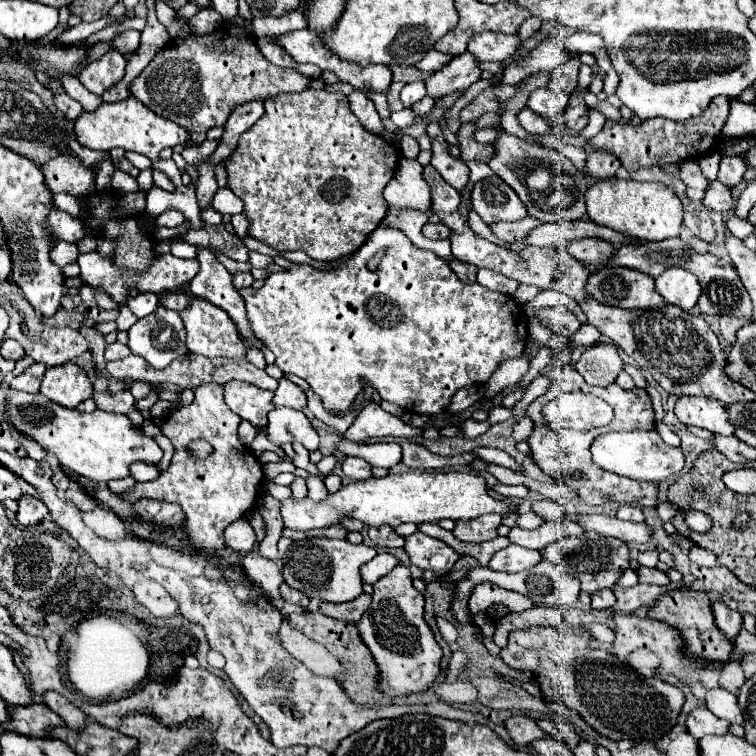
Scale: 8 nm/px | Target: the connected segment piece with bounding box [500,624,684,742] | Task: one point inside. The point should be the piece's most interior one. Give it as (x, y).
(615, 700)

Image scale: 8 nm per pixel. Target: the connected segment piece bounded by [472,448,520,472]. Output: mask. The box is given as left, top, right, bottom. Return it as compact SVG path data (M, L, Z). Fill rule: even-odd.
M476 448L472 454L476 454L478 458L482 458L484 462L494 462L494 464L500 464L504 468L520 472L520 466L506 452L502 452L502 450L496 450L496 448Z

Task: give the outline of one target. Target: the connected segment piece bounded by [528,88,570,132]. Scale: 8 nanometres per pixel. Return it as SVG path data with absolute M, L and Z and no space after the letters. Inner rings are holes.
M538 88L530 94L528 108L534 114L548 120L550 126L554 128L554 132L556 132L556 124L562 120L562 114L566 112L568 100L570 100L570 96L566 96L562 92L552 92L548 88Z

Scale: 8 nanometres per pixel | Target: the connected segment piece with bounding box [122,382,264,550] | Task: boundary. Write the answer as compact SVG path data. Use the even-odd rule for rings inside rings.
M212 382L202 384L200 388L193 391L196 394L194 402L190 406L178 408L176 412L172 412L172 416L162 426L164 436L170 438L176 450L170 468L162 472L156 480L136 484L132 492L122 494L122 496L126 500L158 498L158 500L180 504L182 510L186 512L186 532L166 530L162 534L156 534L154 532L156 528L150 524L140 524L138 520L126 522L126 526L134 530L138 536L142 536L144 540L152 540L158 544L178 548L182 544L182 538L186 536L188 548L212 550L212 548L224 546L224 542L220 542L220 534L224 532L224 528L230 526L234 520L246 516L256 506L256 498L258 498L256 486L258 482L264 480L264 472L262 472L258 458L252 452L248 452L238 440L236 430L240 424L240 416L236 416L224 404L222 386ZM202 438L212 444L214 452L208 458L198 460L188 454L188 444L202 440Z

